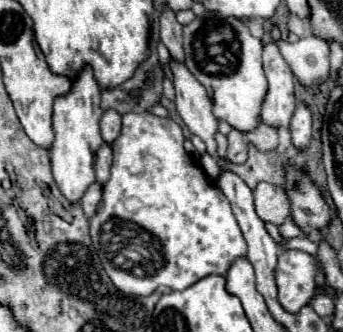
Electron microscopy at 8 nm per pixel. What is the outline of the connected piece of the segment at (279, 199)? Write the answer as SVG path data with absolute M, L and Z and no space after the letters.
M258 183L254 189L254 201L258 217L266 223L282 225L284 219L290 215L290 203L284 189L272 183Z

